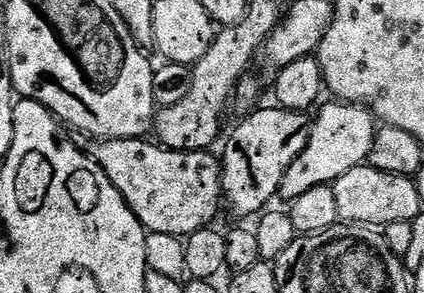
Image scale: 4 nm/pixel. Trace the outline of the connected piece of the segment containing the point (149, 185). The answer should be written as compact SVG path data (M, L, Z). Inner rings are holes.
M103 139L94 142L91 158L107 173L107 177L119 189L126 205L139 217L146 232L154 235L176 235L188 237L196 231L210 226L213 218L223 211L223 196L221 193L221 164L218 156L203 151L172 151L161 146L160 142L144 139Z

